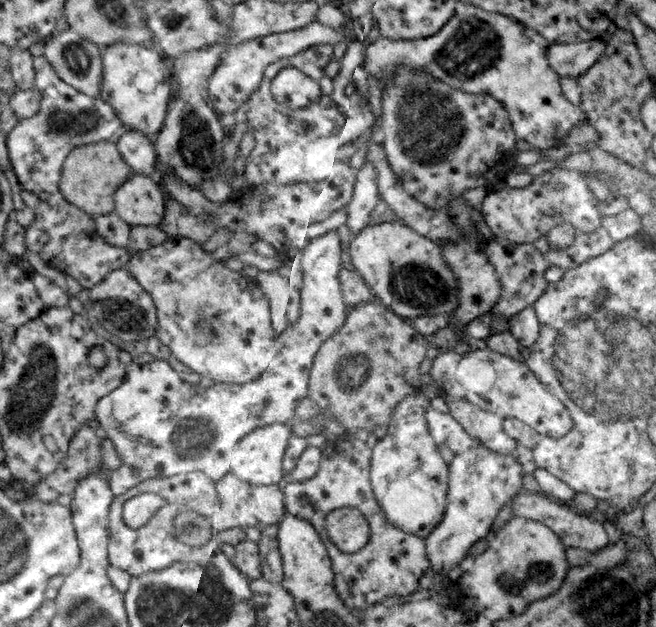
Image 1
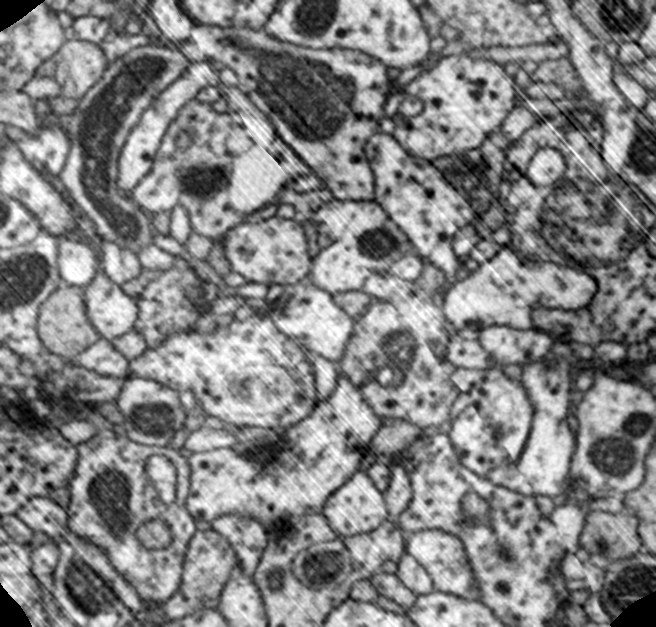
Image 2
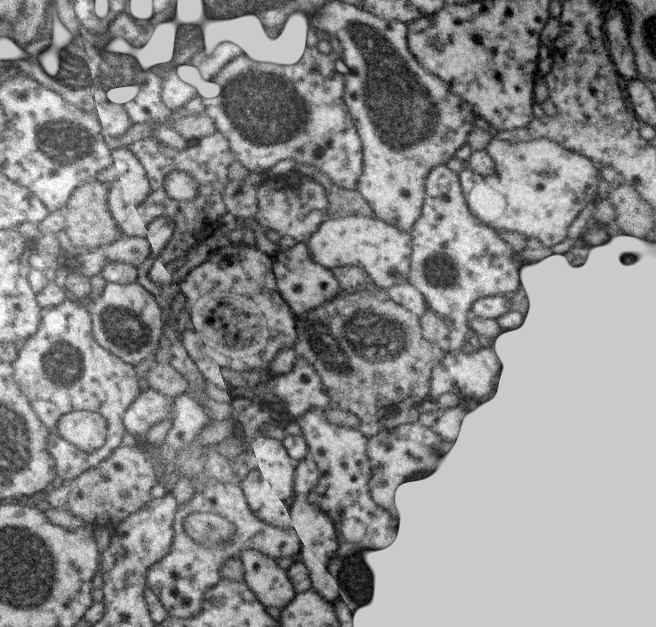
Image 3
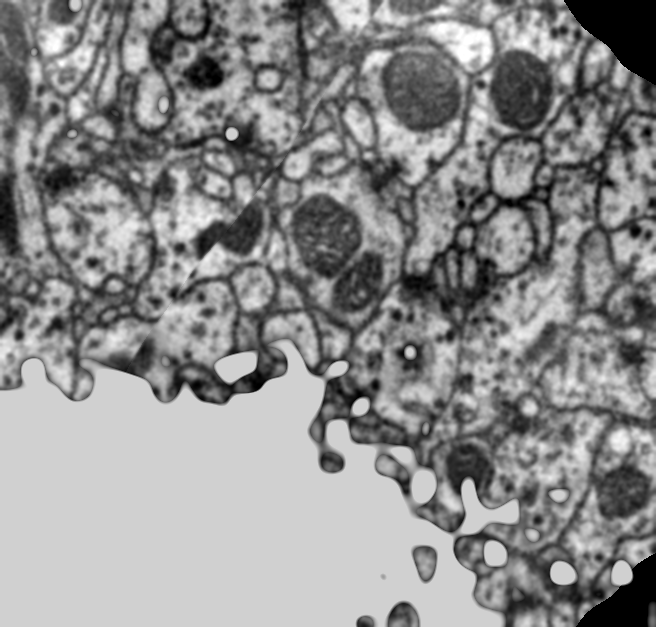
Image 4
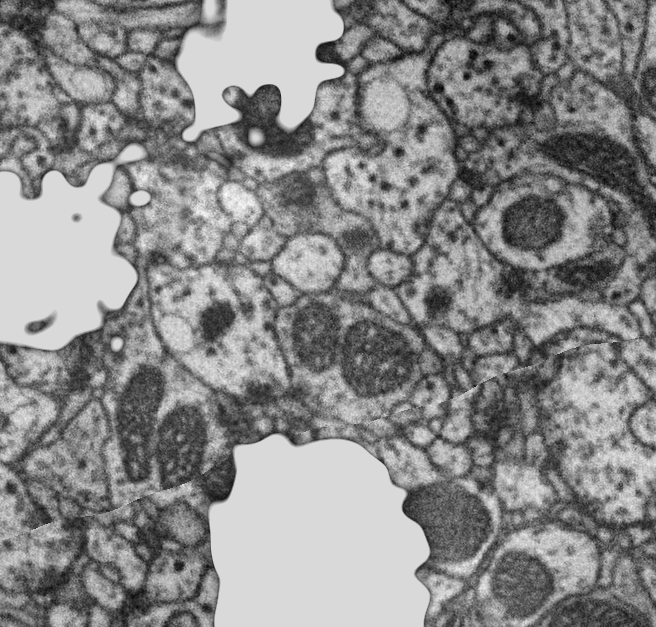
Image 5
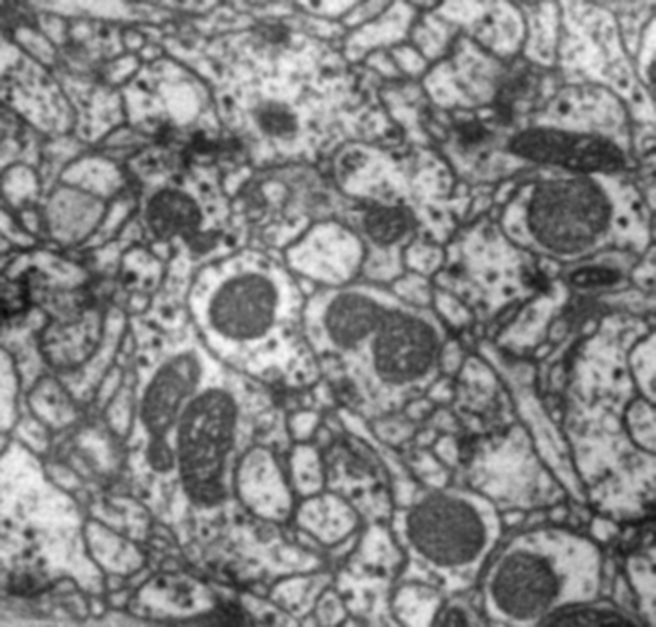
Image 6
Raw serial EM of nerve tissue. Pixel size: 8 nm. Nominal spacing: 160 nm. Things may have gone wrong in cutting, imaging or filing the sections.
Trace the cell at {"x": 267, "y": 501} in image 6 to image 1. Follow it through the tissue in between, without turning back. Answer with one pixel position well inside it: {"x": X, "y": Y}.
{"x": 259, "y": 459}

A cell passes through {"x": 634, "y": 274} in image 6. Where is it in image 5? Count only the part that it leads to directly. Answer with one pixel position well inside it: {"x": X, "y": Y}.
{"x": 593, "y": 145}

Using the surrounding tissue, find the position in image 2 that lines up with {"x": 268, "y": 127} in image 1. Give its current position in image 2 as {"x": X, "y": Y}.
{"x": 186, "y": 183}

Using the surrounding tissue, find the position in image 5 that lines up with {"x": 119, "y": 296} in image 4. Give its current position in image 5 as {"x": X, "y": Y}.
{"x": 471, "y": 192}

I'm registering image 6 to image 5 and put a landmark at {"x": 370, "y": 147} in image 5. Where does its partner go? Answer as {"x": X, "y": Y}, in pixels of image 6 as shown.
{"x": 374, "y": 144}

